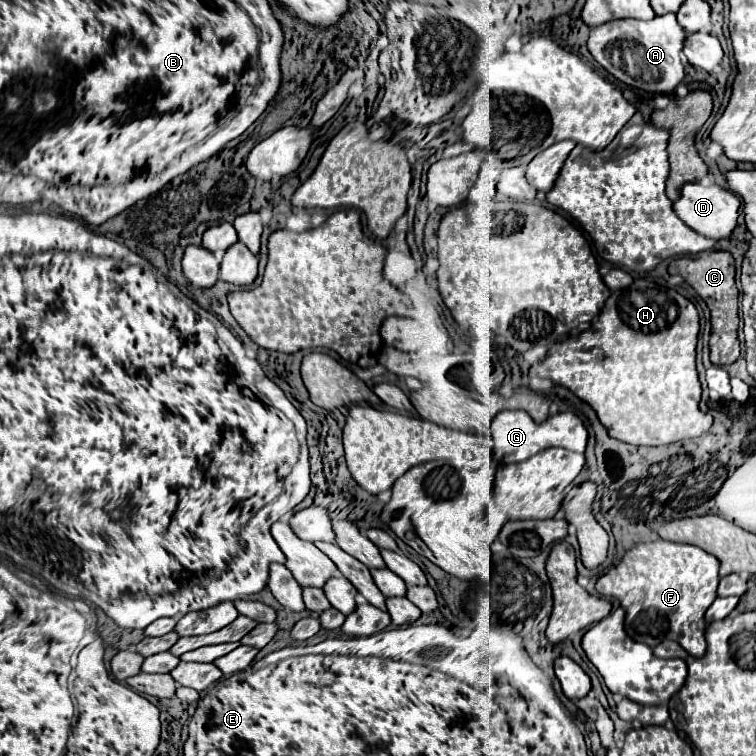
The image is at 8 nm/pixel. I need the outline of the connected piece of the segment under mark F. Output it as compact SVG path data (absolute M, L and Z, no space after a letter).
M655 540L649 544L637 544L625 552L621 562L613 566L607 574L597 580L597 592L603 596L613 596L621 602L625 610L625 630L633 640L645 642L655 648L663 640L679 642L689 654L703 656L707 650L705 642L705 612L717 598L719 584L719 564L715 556L691 544L675 544L667 540Z

